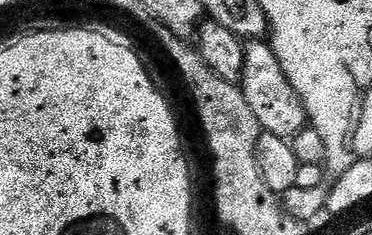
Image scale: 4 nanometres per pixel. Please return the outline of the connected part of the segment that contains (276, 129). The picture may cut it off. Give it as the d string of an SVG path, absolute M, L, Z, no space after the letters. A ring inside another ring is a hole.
M267 41L244 42L244 63L238 85L246 96L246 104L250 104L250 112L254 112L255 118L258 119L263 133L290 140L309 125L310 119L306 108L298 92L294 92L290 80L286 80L286 72L282 72L282 64L278 64L278 56L274 56L271 45Z

